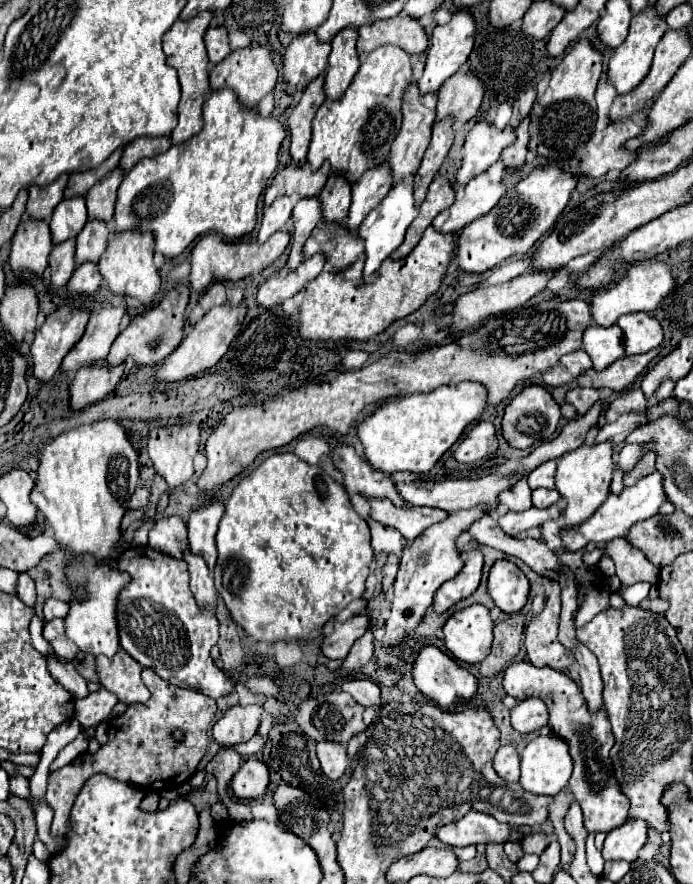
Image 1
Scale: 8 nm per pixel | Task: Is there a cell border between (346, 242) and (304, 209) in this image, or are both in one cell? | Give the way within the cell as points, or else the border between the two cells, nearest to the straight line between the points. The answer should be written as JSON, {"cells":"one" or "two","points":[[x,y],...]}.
{"cells":"two","points":[[303,260],[302,253],[305,242],[309,239],[311,232],[313,232],[313,230],[320,223],[322,223]]}

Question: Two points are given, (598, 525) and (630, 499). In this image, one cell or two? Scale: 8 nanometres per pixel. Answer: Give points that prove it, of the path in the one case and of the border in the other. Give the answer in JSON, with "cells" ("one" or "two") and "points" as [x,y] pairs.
{"cells":"one","points":[[619,518]]}

